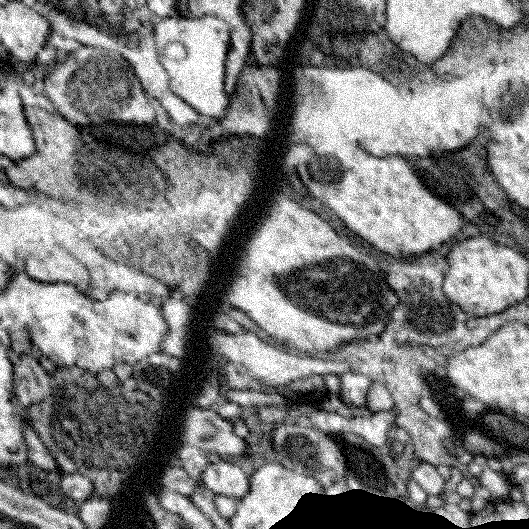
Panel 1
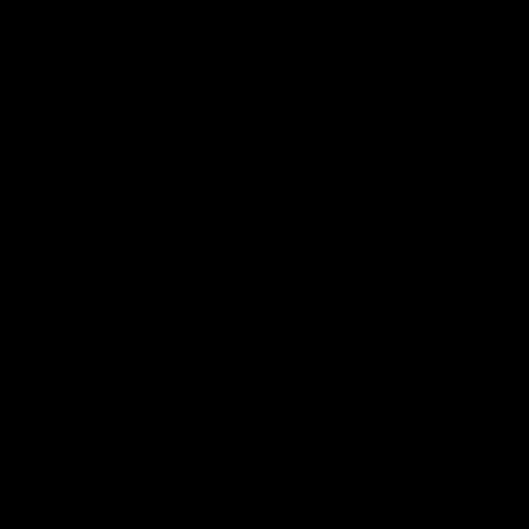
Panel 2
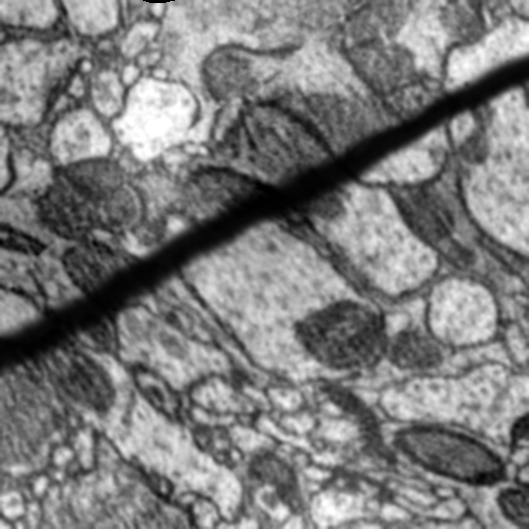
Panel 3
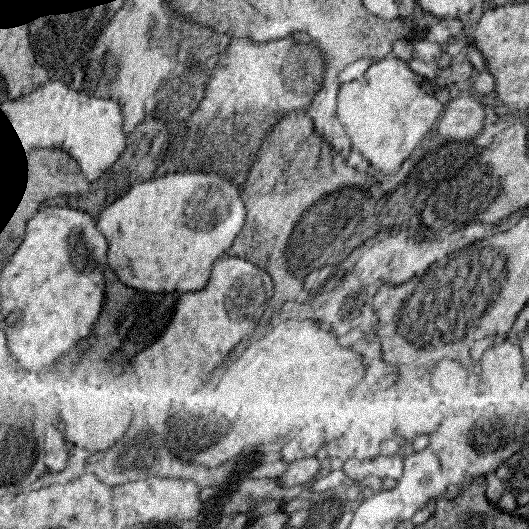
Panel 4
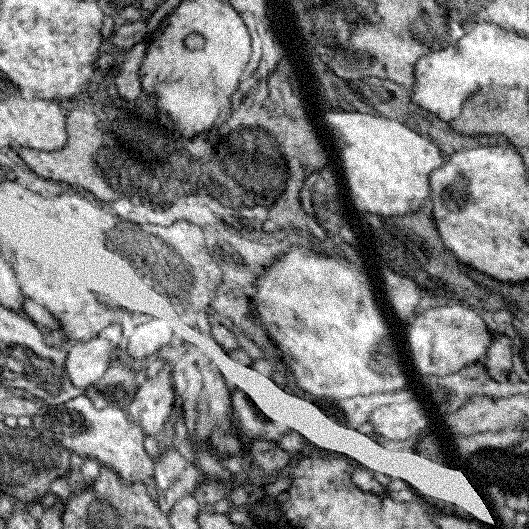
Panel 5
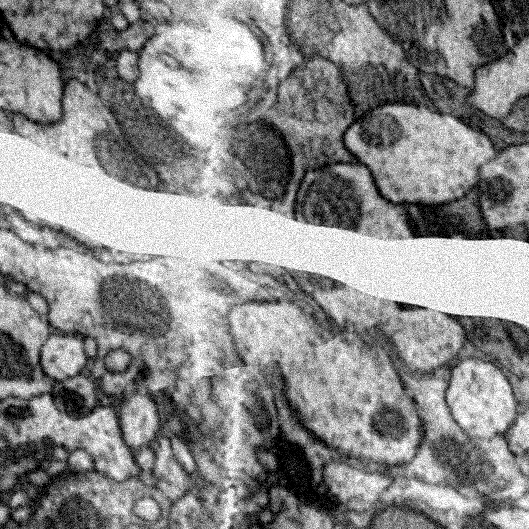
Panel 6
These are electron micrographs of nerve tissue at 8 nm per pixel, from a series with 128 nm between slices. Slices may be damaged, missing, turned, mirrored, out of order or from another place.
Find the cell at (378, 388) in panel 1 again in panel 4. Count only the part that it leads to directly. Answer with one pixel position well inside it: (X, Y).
(303, 470)

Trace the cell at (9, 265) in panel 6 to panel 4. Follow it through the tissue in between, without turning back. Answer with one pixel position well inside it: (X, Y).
(437, 316)

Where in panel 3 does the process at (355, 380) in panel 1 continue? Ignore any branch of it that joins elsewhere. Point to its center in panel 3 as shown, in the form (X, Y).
(289, 400)

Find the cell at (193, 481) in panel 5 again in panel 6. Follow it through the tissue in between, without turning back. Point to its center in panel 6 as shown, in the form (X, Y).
(172, 480)

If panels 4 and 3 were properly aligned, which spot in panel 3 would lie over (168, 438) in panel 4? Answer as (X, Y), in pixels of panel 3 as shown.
(391, 348)

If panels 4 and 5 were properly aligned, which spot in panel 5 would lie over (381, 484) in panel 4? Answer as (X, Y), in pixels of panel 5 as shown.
(204, 500)

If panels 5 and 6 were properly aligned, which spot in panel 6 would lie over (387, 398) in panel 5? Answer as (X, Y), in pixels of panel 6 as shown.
(363, 462)

